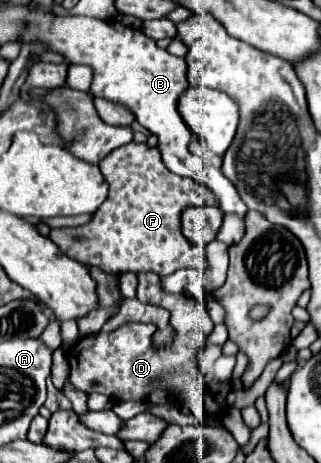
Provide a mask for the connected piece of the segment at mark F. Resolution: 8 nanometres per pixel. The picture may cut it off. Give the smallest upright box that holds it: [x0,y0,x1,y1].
[49,141,217,275]

